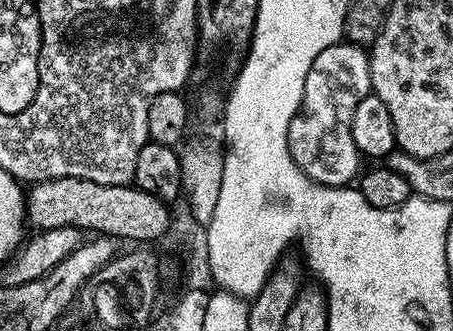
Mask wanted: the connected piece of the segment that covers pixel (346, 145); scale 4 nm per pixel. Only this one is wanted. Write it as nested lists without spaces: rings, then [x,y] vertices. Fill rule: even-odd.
[[[340,42],[313,58],[313,66],[305,74],[301,106],[289,122],[289,154],[309,179],[329,188],[342,188],[360,175],[361,154],[353,142],[353,110],[361,98],[370,95],[371,58],[360,45]]]

